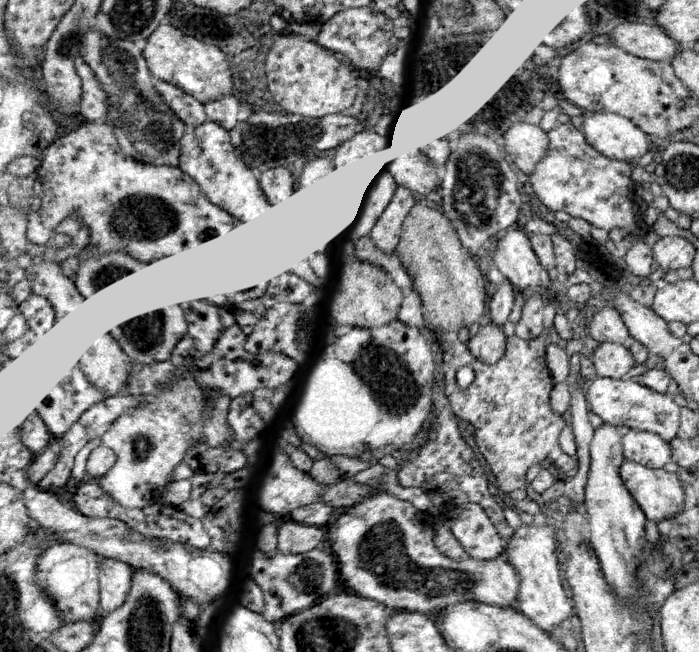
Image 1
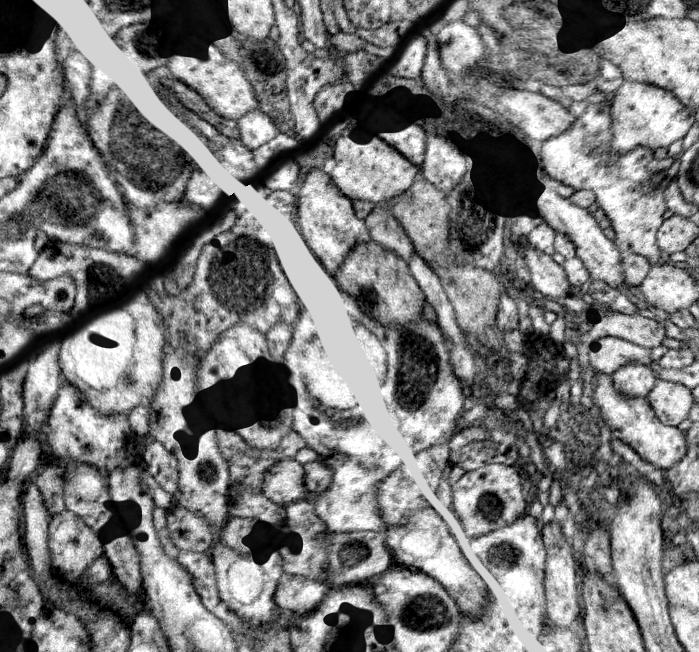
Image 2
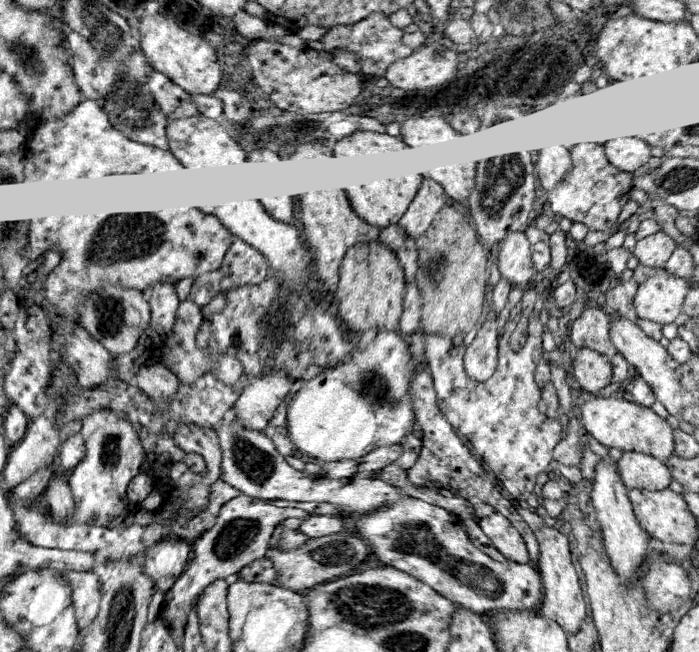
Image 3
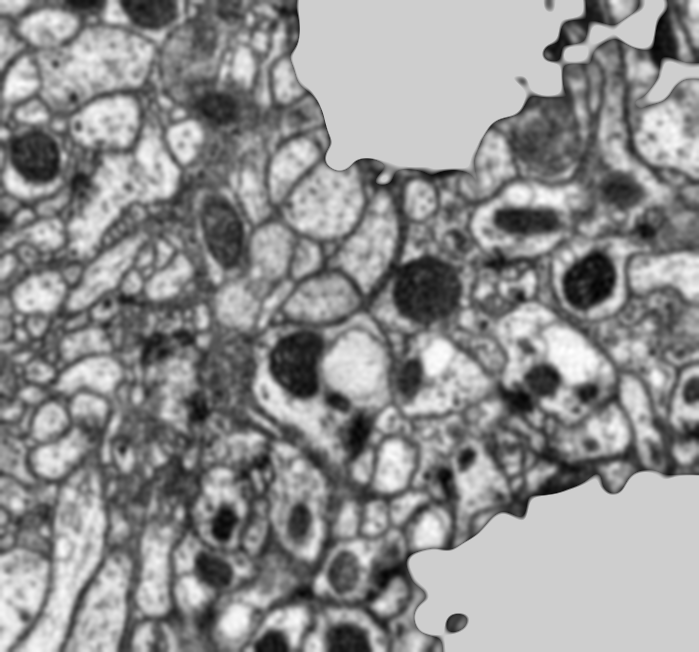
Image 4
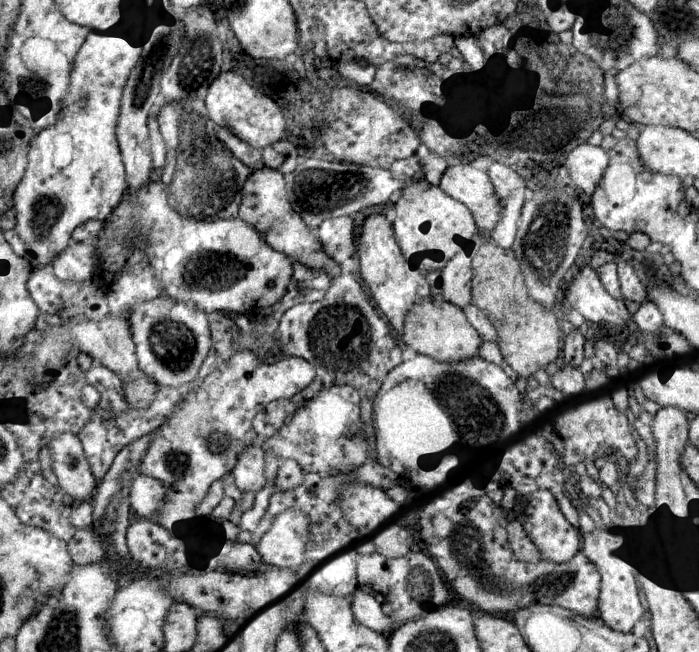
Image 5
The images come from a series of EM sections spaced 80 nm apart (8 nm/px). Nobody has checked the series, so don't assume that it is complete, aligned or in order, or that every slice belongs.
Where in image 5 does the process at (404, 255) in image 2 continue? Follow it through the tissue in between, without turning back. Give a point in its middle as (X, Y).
(458, 277)

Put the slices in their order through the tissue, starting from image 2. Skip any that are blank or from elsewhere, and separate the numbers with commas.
2, 4, 5, 1, 3

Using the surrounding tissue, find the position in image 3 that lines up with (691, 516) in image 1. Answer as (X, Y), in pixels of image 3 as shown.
(698, 537)

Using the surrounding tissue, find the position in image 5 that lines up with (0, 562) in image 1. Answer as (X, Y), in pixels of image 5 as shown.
(55, 616)

